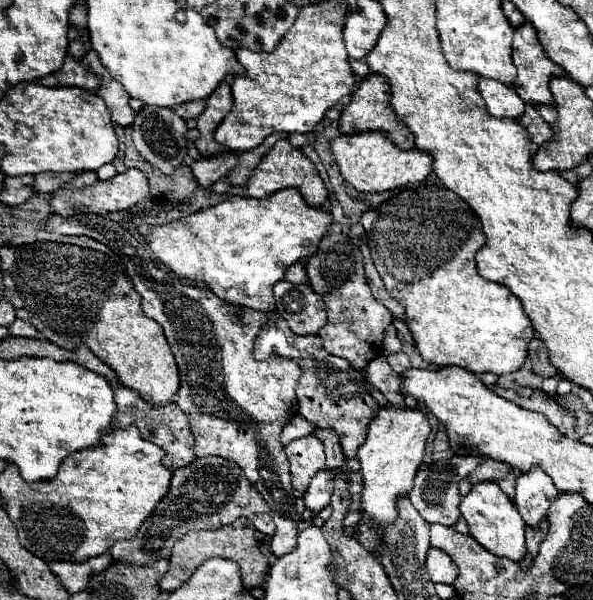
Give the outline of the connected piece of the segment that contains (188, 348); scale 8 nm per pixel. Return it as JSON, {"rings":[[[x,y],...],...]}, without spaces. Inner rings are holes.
{"rings":[[[53,213],[51,217],[47,217],[47,225],[45,225],[45,227],[47,227],[49,231],[53,231],[53,233],[61,233],[61,235],[87,235],[87,237],[93,237],[93,239],[105,243],[107,247],[111,247],[117,255],[125,255],[125,257],[127,257],[127,275],[129,275],[129,279],[133,281],[133,285],[135,285],[135,289],[139,291],[139,295],[143,297],[143,301],[141,301],[141,305],[143,305],[143,313],[145,313],[147,317],[155,319],[155,321],[163,327],[165,337],[167,337],[167,343],[169,343],[169,347],[171,347],[171,351],[173,351],[173,355],[175,355],[175,361],[177,361],[177,367],[179,367],[179,375],[181,375],[181,385],[179,385],[179,391],[175,393],[173,401],[175,401],[175,403],[187,413],[187,417],[189,417],[189,425],[191,425],[191,431],[193,431],[193,435],[195,435],[195,455],[197,455],[197,458],[207,457],[207,455],[219,455],[219,457],[223,457],[223,459],[231,459],[231,461],[235,461],[235,463],[245,471],[245,475],[249,477],[249,481],[255,485],[255,489],[265,497],[265,501],[267,501],[269,507],[271,507],[271,517],[273,517],[275,527],[277,527],[277,529],[275,529],[275,535],[271,537],[271,553],[273,553],[275,557],[281,557],[281,555],[285,555],[285,553],[291,553],[291,551],[297,547],[299,523],[303,521],[301,515],[303,515],[303,511],[305,511],[305,503],[303,503],[301,499],[297,499],[297,497],[291,497],[289,461],[287,461],[287,457],[285,457],[283,445],[279,443],[279,435],[281,435],[283,427],[285,427],[285,425],[297,415],[295,385],[297,385],[297,381],[299,381],[301,369],[299,369],[299,365],[297,365],[295,361],[281,359],[281,357],[271,357],[271,359],[267,359],[267,361],[255,361],[255,359],[253,359],[253,341],[255,341],[257,333],[261,331],[263,323],[267,323],[267,315],[265,315],[265,313],[259,313],[259,311],[253,311],[253,309],[243,309],[243,307],[239,307],[239,305],[231,305],[231,303],[227,303],[227,301],[215,297],[215,293],[211,293],[211,289],[207,289],[205,285],[191,283],[191,281],[183,281],[183,279],[179,279],[179,277],[175,277],[173,273],[167,273],[167,271],[163,273],[161,269],[155,267],[151,253],[149,253],[149,251],[147,251],[147,249],[145,249],[145,247],[143,247],[143,245],[141,245],[141,243],[139,243],[129,231],[127,231],[127,229],[123,229],[117,221],[111,221],[111,219],[103,217],[103,215],[95,215],[95,213],[79,213],[79,215],[63,217],[63,215]]]}

